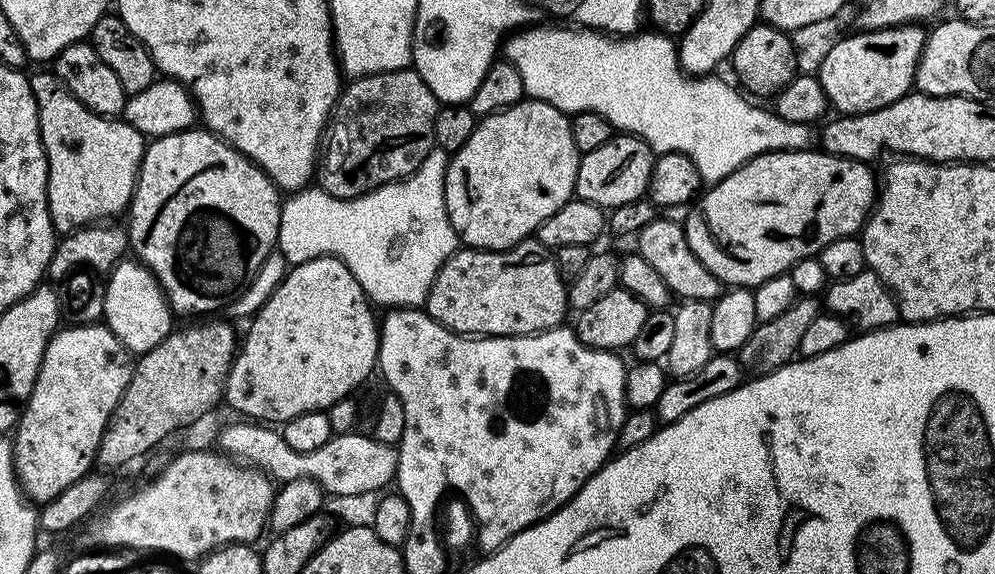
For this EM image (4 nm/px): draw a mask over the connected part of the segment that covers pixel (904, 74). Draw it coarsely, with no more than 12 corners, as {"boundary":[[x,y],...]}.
{"boundary":[[915,23],[841,35],[818,73],[845,116],[913,91]]}

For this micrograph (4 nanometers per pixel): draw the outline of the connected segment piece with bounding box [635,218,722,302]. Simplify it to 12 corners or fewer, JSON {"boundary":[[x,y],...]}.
{"boundary":[[654,219],[635,251],[681,301],[720,299],[679,219]]}

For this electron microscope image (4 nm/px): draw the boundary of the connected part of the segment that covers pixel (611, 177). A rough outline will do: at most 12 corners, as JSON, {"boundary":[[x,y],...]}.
{"boundary":[[616,134],[580,157],[575,199],[605,210],[647,193],[657,153]]}

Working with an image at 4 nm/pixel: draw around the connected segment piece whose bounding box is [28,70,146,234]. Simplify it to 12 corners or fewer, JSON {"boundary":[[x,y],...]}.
{"boundary":[[28,76],[48,209],[71,234],[131,205],[146,137]]}

